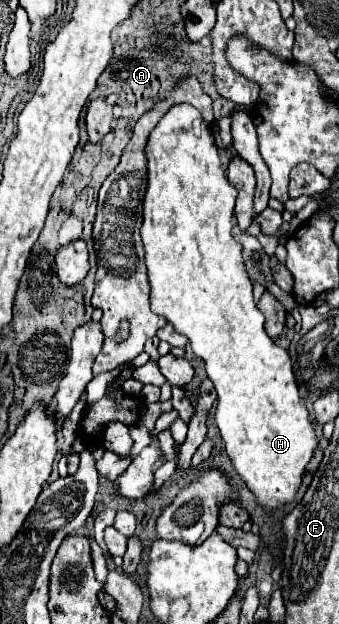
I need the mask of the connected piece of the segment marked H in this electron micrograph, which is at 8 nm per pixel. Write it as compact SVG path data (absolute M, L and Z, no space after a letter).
M178 103L166 111L144 147L148 187L144 195L142 243L146 249L148 279L152 285L152 313L166 317L174 329L190 339L192 351L204 359L206 373L218 393L216 425L236 473L256 495L258 505L274 511L294 499L302 473L318 445L306 407L300 403L298 385L286 349L278 347L264 331L264 315L252 299L252 283L242 263L240 243L232 237L234 201L238 189L228 181L218 157L210 125L192 105Z

